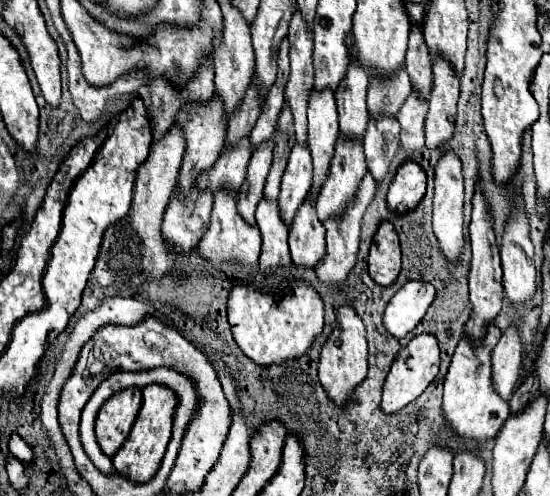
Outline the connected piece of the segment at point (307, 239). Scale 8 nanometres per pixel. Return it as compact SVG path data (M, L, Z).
M306 196L300 210L296 212L290 228L290 252L292 260L302 266L314 268L316 262L326 252L326 240L324 240L324 226L316 216L316 206L312 204L312 196Z

